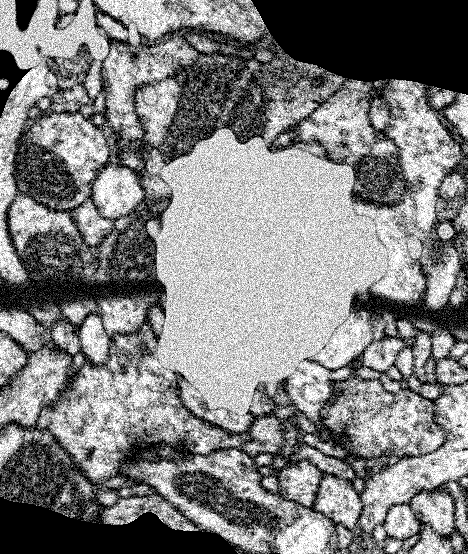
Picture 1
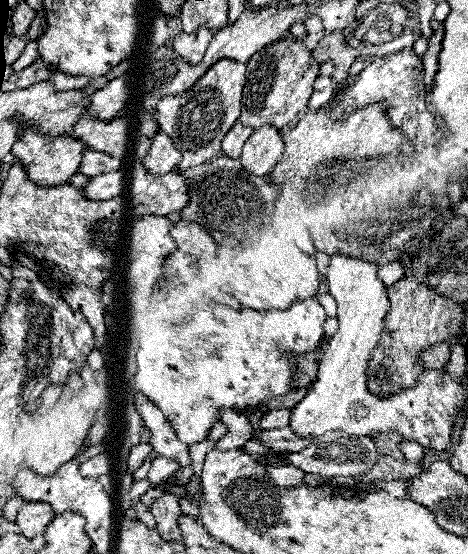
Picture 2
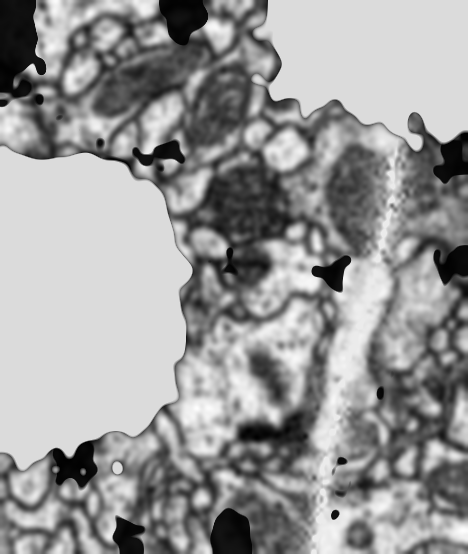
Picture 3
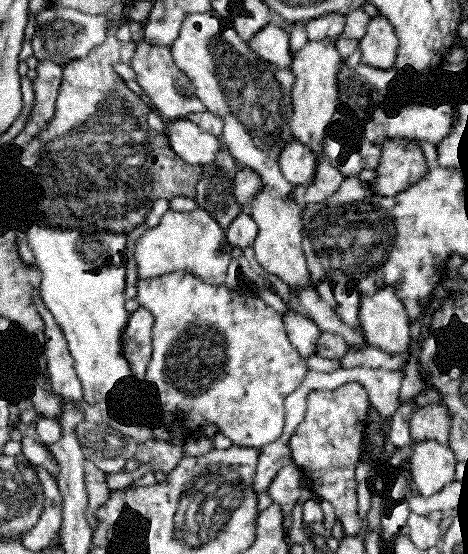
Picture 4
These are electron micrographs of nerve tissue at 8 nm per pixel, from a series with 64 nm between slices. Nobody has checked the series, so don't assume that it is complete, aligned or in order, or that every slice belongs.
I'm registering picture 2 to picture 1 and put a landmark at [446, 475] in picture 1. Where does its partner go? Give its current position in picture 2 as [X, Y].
[100, 550]

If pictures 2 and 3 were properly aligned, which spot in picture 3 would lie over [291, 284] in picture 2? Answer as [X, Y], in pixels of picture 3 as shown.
[291, 290]

